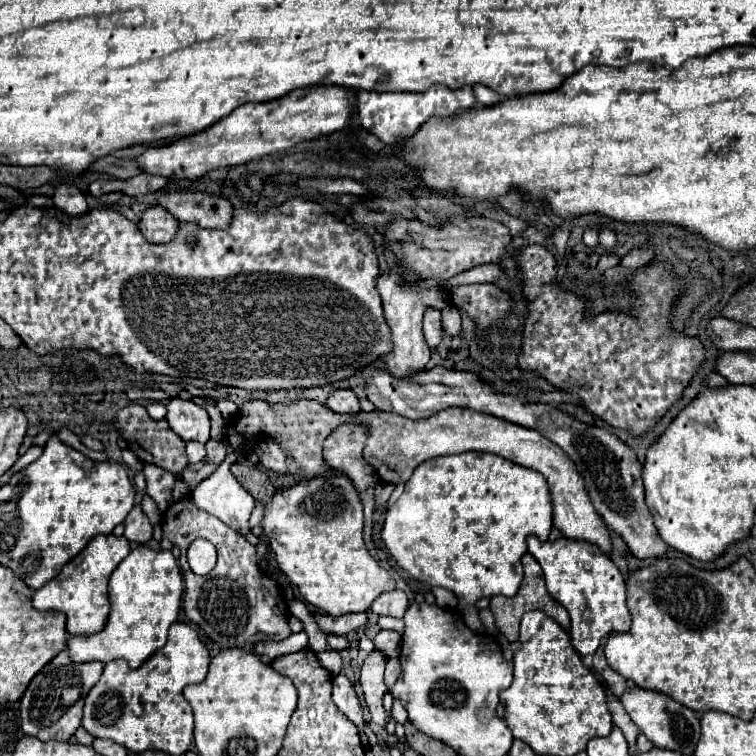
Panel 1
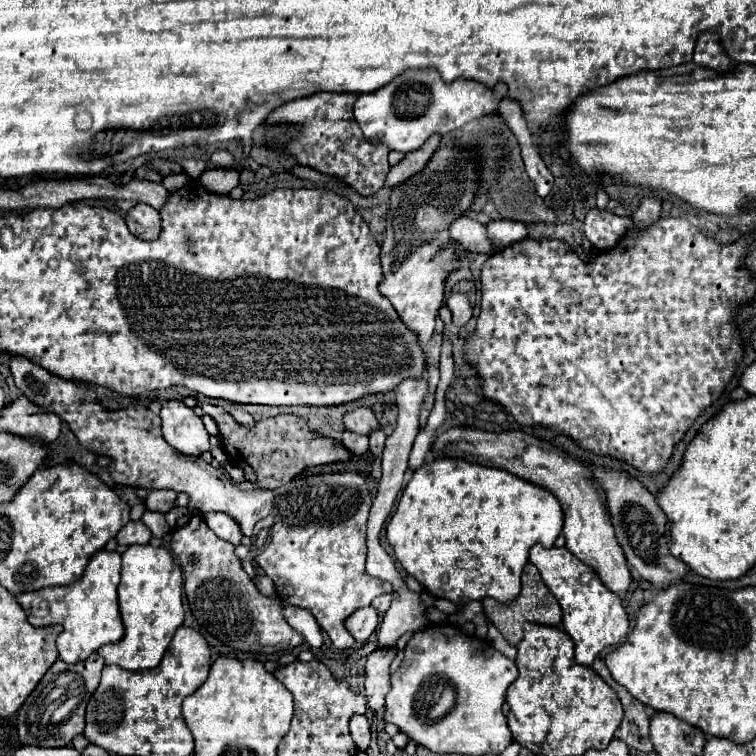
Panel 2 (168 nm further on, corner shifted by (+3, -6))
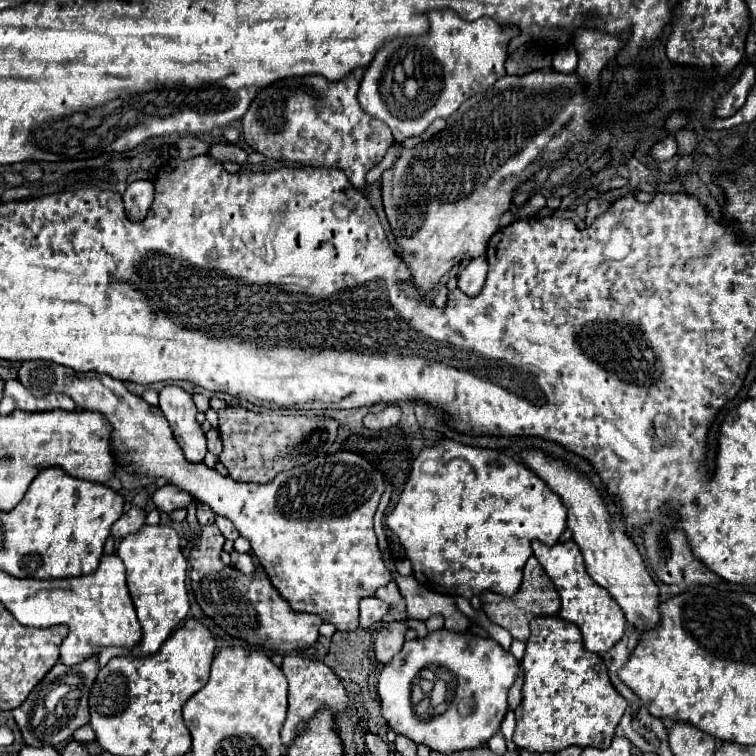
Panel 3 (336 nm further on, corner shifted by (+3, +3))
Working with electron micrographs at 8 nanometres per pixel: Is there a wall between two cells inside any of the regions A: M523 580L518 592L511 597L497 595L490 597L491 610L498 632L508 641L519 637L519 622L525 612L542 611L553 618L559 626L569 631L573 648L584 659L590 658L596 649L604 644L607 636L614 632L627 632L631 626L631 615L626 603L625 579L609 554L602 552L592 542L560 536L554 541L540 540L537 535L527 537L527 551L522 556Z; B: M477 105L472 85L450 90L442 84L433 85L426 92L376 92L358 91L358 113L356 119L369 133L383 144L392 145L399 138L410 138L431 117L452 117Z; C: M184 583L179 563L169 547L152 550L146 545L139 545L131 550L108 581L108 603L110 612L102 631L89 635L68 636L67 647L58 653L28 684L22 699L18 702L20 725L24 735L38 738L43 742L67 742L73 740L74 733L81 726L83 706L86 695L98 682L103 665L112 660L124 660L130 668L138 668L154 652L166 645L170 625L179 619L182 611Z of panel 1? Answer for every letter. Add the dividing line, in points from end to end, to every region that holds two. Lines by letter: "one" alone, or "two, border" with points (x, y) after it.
A: two, border (526, 551), (536, 560), (541, 568), (547, 591), (566, 610), (570, 620), (569, 631)
B: one
C: two, border (66, 648), (69, 659), (73, 663), (98, 661), (102, 665)

